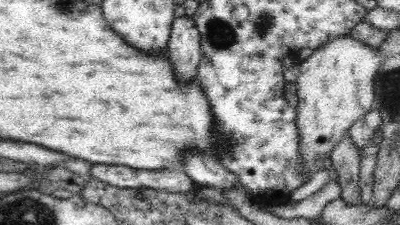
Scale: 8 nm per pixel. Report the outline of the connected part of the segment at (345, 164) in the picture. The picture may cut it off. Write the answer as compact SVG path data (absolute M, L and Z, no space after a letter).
M346 133L338 142L338 145L330 151L330 158L333 163L333 169L338 174L338 182L341 186L342 200L350 205L361 206L362 196L359 189L359 169L360 169L360 152Z

